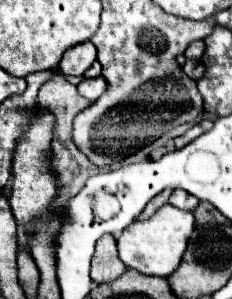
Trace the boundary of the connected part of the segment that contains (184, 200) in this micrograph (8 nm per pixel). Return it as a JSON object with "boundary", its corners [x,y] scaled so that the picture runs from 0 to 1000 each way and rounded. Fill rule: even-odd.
{"boundary":[[[754,632],[746,652],[728,659],[728,679],[772,692],[772,699],[797,699],[797,706],[832,706],[858,686],[858,672],[832,652],[815,652],[806,639],[789,639],[789,632]]]}

